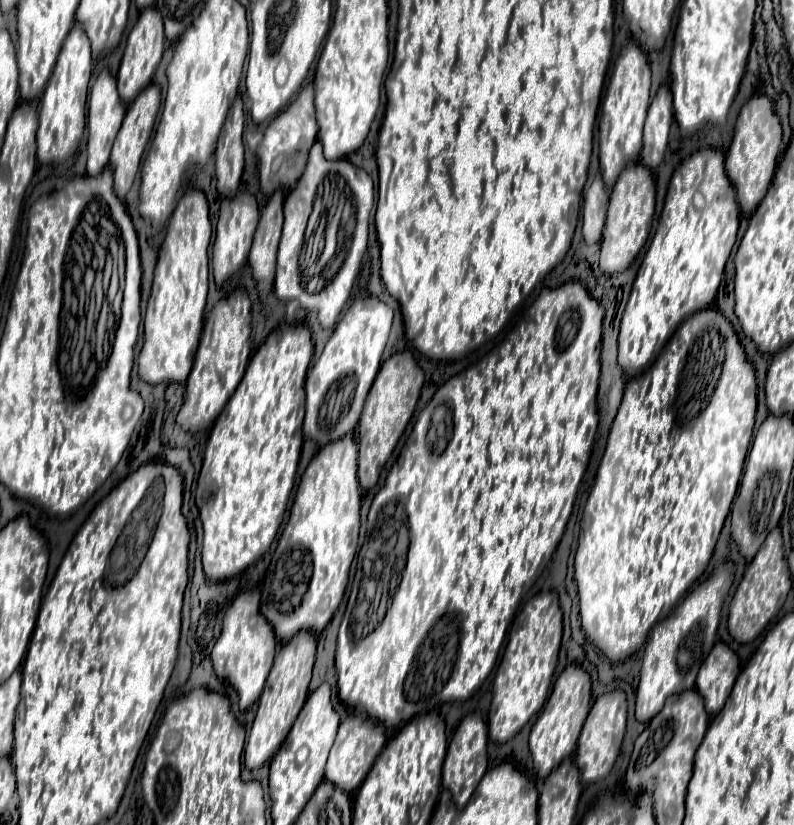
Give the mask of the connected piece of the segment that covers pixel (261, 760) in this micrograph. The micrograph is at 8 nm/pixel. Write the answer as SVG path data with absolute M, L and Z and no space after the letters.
M309 631L297 633L289 643L285 643L275 657L273 669L269 673L269 679L265 683L263 695L259 699L259 709L253 721L253 729L249 735L249 741L245 745L245 765L247 769L257 769L265 765L281 747L285 741L287 733L293 727L293 721L297 719L305 699L307 699L307 689L311 681L311 671L313 671L313 661L315 661L315 637Z

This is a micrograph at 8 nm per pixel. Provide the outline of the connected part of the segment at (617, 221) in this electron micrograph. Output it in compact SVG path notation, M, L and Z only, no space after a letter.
M637 163L629 165L621 177L617 179L611 199L609 199L609 213L607 223L603 229L603 241L601 241L601 271L603 273L621 273L625 271L637 257L637 253L647 243L651 223L655 213L655 183L651 171Z

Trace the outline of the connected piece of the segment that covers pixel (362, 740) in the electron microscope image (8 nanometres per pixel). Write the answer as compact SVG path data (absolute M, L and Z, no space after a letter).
M353 713L345 721L341 721L341 725L339 725L335 745L329 753L325 779L329 783L333 783L335 787L341 787L345 793L357 791L361 787L365 775L369 773L369 767L375 763L377 755L385 747L385 743L387 743L387 735L385 735L385 729L381 725L375 725L375 721L371 721L363 713Z

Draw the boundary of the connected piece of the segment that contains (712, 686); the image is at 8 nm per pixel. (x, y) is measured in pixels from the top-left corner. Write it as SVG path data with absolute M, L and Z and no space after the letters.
M719 641L711 649L709 657L705 659L697 675L697 689L705 701L709 715L717 715L717 711L721 711L725 699L733 689L737 675L739 675L739 657L725 643Z

